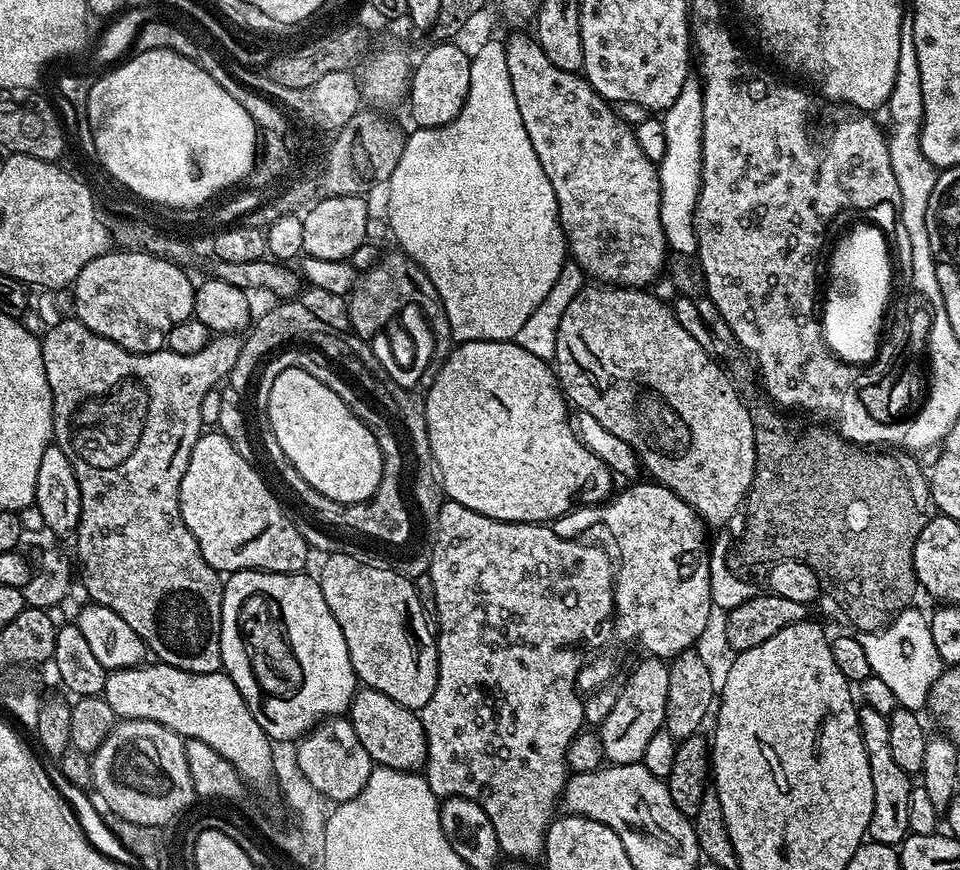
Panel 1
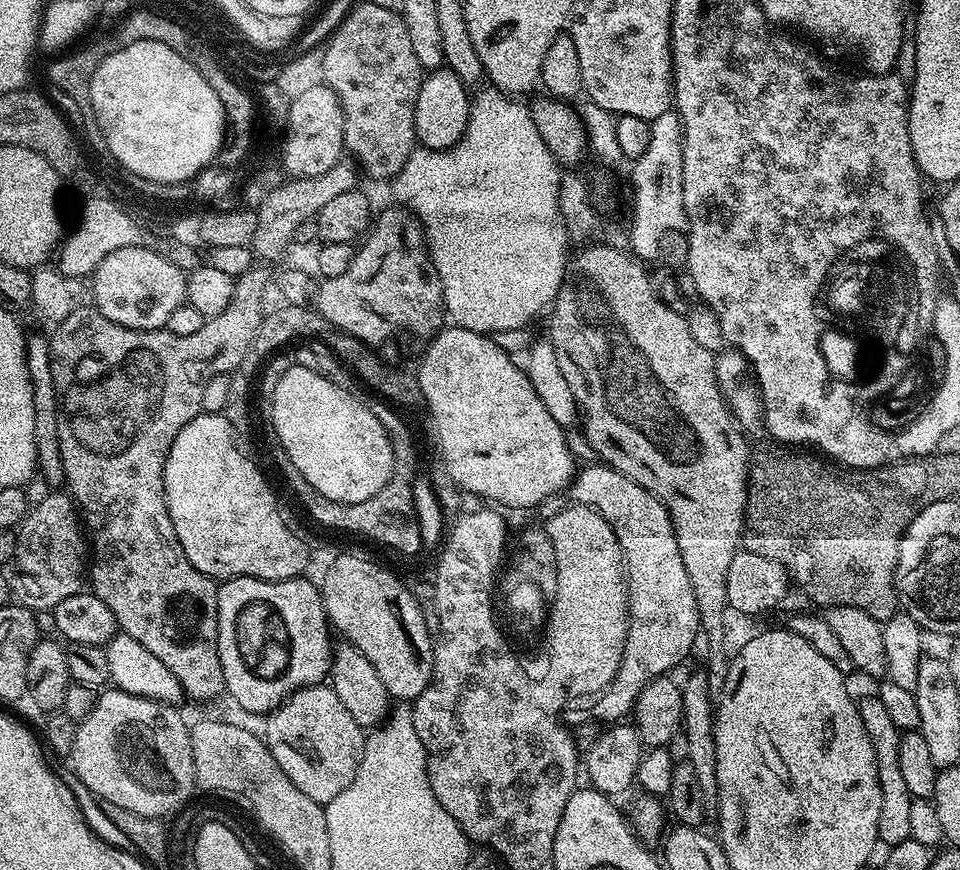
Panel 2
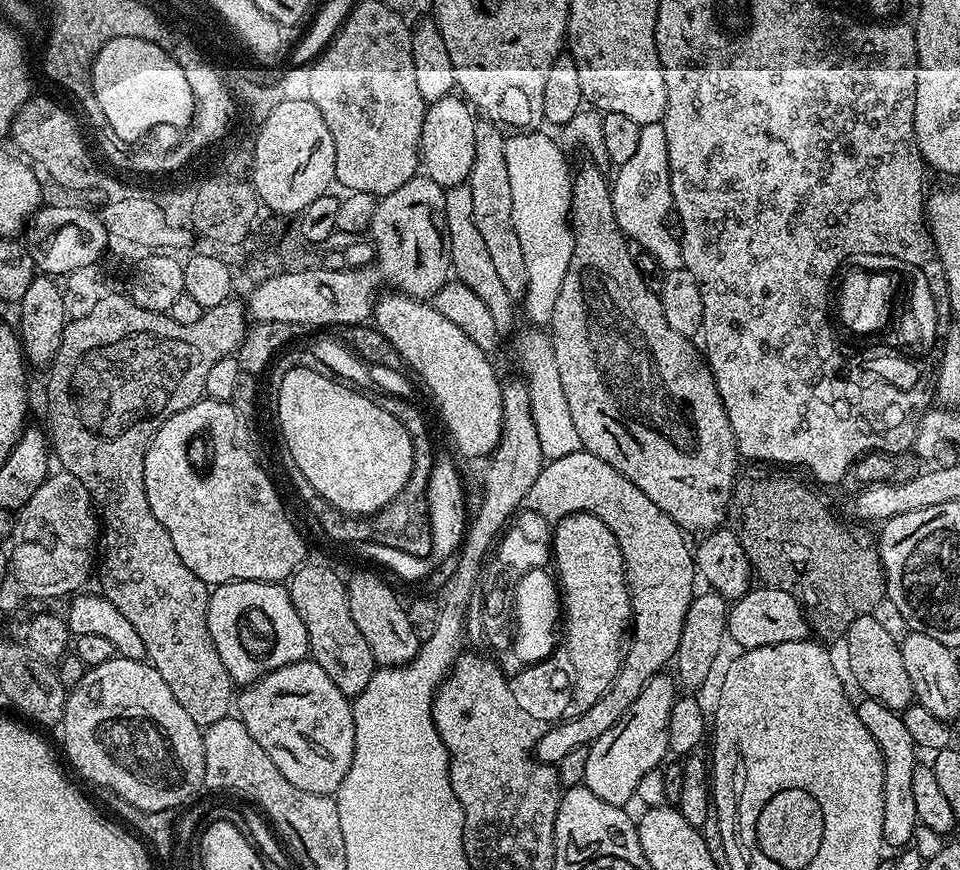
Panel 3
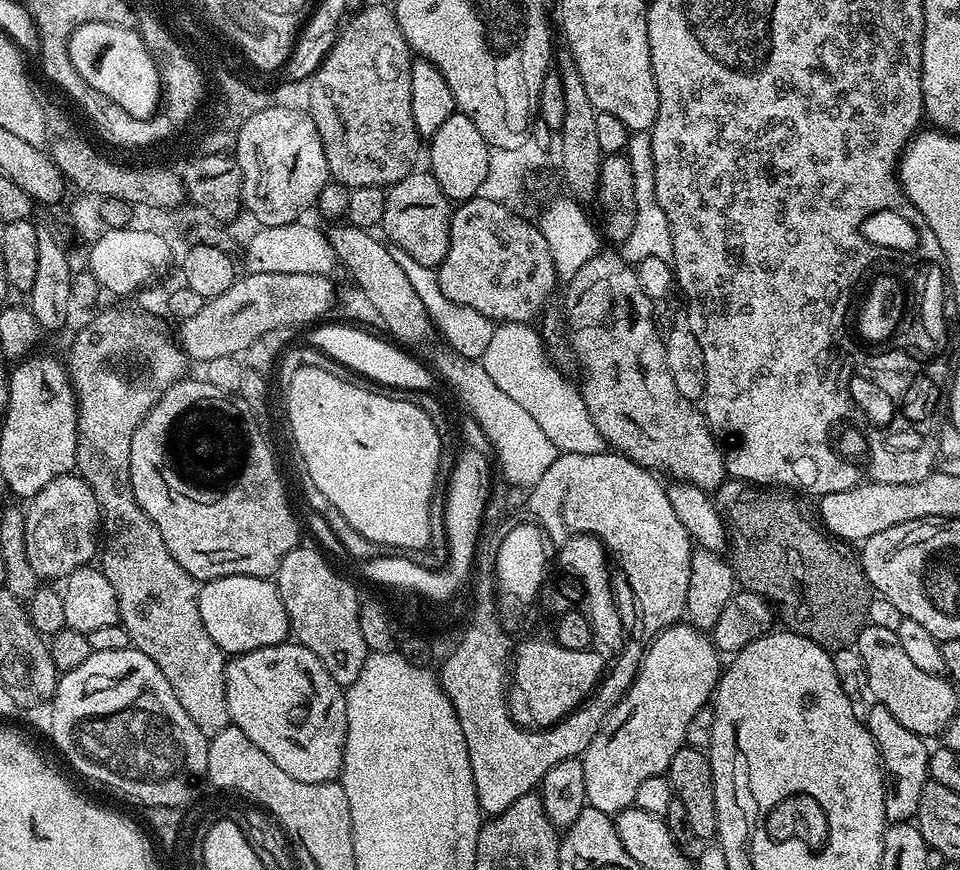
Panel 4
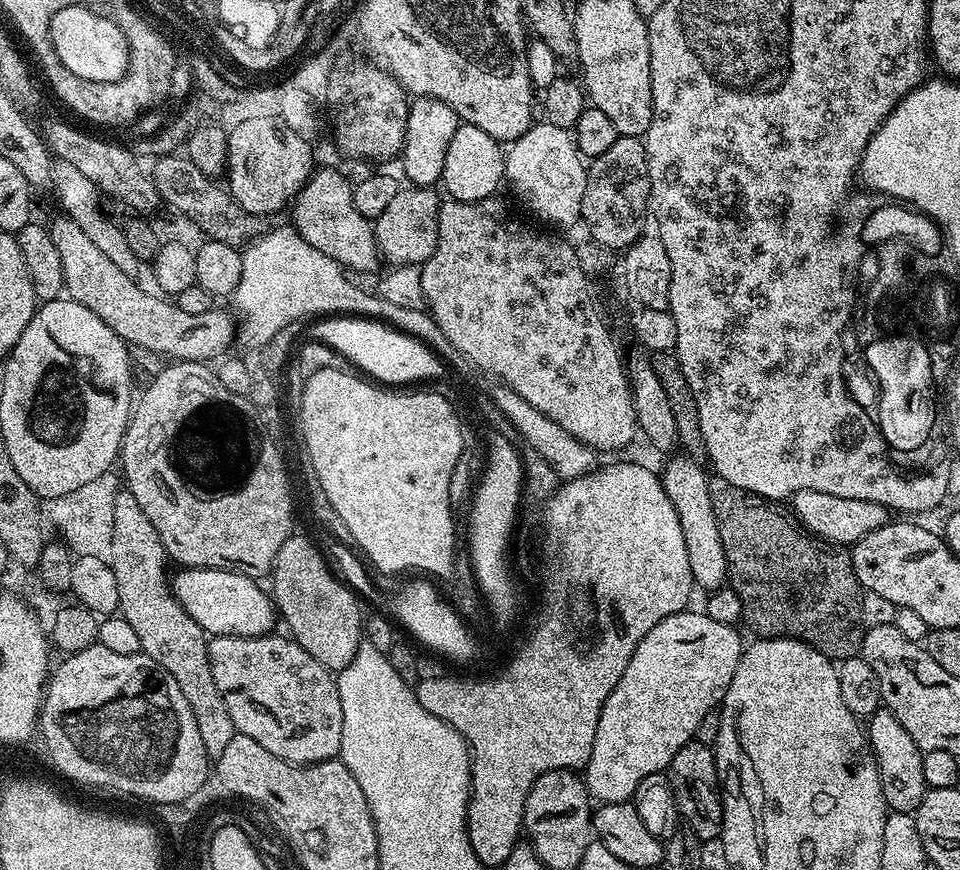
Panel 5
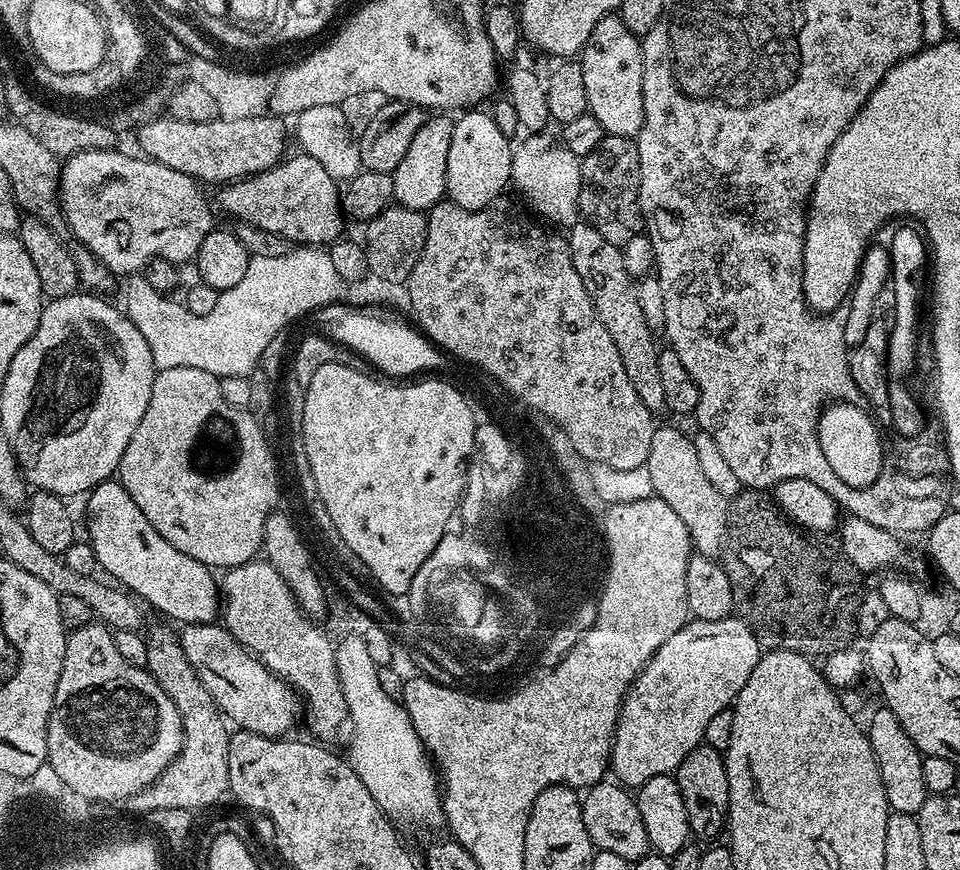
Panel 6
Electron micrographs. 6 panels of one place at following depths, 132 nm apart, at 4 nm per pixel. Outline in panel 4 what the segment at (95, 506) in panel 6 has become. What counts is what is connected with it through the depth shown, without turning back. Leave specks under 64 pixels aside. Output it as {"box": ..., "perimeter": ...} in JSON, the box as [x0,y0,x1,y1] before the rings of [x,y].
{"box":[198,576,290,654],"perimeter":[[[223,576],[217,580],[207,581],[200,589],[198,610],[202,614],[206,634],[210,634],[210,638],[214,638],[214,642],[218,642],[218,646],[225,654],[239,654],[282,644],[290,636],[286,606],[282,606],[282,598],[278,594],[275,583],[262,576]]]}

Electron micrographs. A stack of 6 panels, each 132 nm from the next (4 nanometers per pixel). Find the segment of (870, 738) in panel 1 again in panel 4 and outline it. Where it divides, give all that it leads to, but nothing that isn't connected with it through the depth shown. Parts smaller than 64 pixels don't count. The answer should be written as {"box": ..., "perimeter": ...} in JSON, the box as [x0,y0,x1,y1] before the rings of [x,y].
{"box":[866,703,928,824],"perimeter":[[[873,703],[866,715],[868,733],[874,738],[880,752],[880,763],[886,777],[884,786],[884,818],[888,824],[907,824],[915,821],[918,802],[922,802],[922,786],[928,778],[928,753],[925,737],[914,734],[886,710],[886,706]]]}

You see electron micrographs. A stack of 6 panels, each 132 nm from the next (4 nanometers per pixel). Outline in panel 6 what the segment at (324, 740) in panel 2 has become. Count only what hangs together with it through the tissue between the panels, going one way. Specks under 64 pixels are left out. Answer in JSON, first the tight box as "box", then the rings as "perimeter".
{"box":[178,623,302,738],"perimeter":[[[223,623],[185,624],[178,635],[186,662],[194,666],[216,705],[237,729],[277,738],[291,733],[288,731],[302,716],[302,701],[296,689],[279,676],[272,675],[260,657],[243,648]]]}

